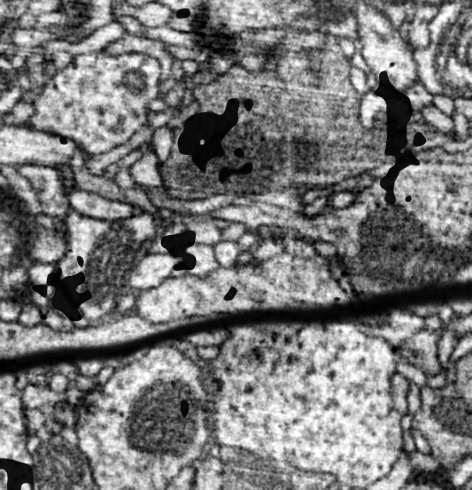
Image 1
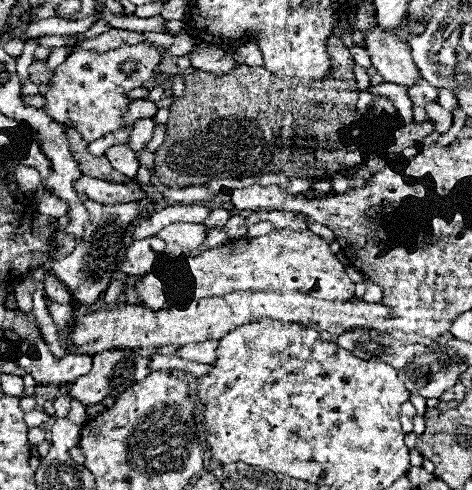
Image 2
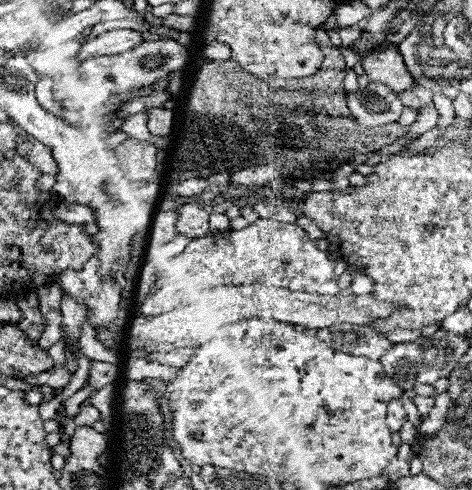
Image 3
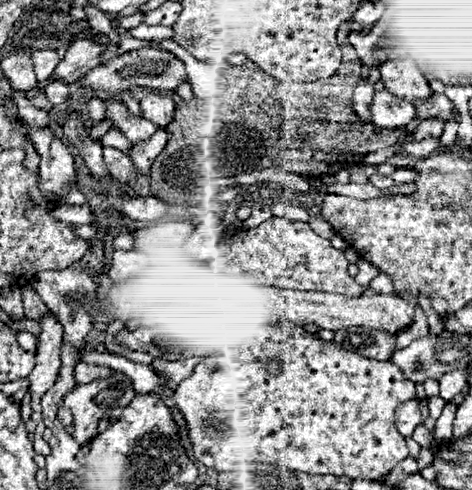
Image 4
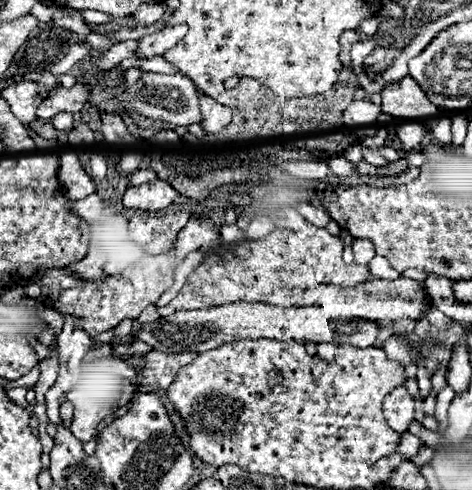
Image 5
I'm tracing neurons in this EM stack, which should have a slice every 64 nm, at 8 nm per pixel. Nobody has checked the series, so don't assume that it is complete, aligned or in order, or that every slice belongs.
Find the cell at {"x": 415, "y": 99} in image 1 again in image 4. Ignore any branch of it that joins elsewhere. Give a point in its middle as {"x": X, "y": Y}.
{"x": 438, "y": 106}

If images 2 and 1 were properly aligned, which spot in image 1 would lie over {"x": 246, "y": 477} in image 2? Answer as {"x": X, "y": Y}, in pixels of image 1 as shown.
{"x": 244, "y": 464}

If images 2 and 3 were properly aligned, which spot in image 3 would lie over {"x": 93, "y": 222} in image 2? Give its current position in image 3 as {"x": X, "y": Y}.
{"x": 111, "y": 230}

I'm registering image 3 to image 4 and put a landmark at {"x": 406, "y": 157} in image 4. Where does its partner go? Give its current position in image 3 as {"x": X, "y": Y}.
{"x": 396, "y": 158}

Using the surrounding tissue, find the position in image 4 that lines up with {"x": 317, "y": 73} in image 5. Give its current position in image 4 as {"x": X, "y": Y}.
{"x": 319, "y": 62}

